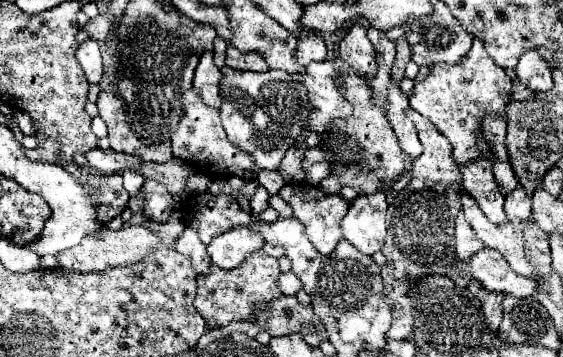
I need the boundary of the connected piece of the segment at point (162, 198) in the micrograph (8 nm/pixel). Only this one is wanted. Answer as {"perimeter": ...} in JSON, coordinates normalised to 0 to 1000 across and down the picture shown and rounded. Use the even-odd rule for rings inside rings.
{"perimeter":[[[259,507],[252,541],[256,541],[256,585],[252,585],[256,608],[277,625],[291,625],[306,597],[306,546],[291,529],[291,518],[277,507]]]}

